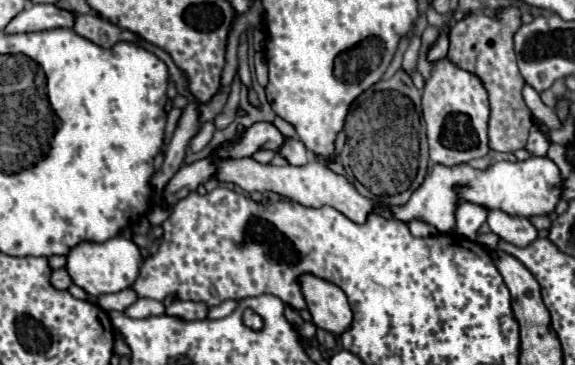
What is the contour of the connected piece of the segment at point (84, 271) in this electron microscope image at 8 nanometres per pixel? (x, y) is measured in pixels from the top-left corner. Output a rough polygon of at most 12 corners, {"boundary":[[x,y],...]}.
{"boundary":[[114,236],[78,244],[66,268],[90,296],[130,288],[142,254]]}

